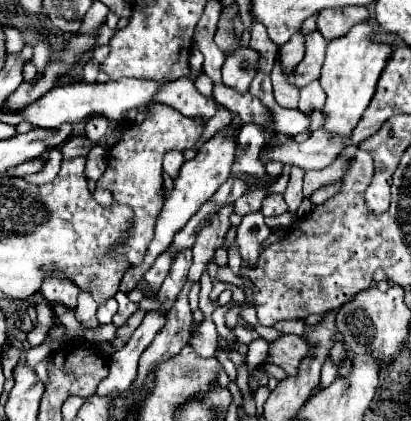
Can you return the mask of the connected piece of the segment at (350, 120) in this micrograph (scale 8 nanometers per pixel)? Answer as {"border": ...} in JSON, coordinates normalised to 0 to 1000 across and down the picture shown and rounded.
{"border":[[[891,45],[871,59],[861,59],[832,93],[813,93],[793,112],[793,140],[783,154],[779,202],[793,216],[798,235],[783,259],[788,273],[788,311],[803,311],[813,321],[852,321],[866,292],[876,287],[881,268],[891,264],[915,197],[944,150],[944,140],[959,126],[959,112],[944,102],[915,102],[915,64],[905,45]]]}

